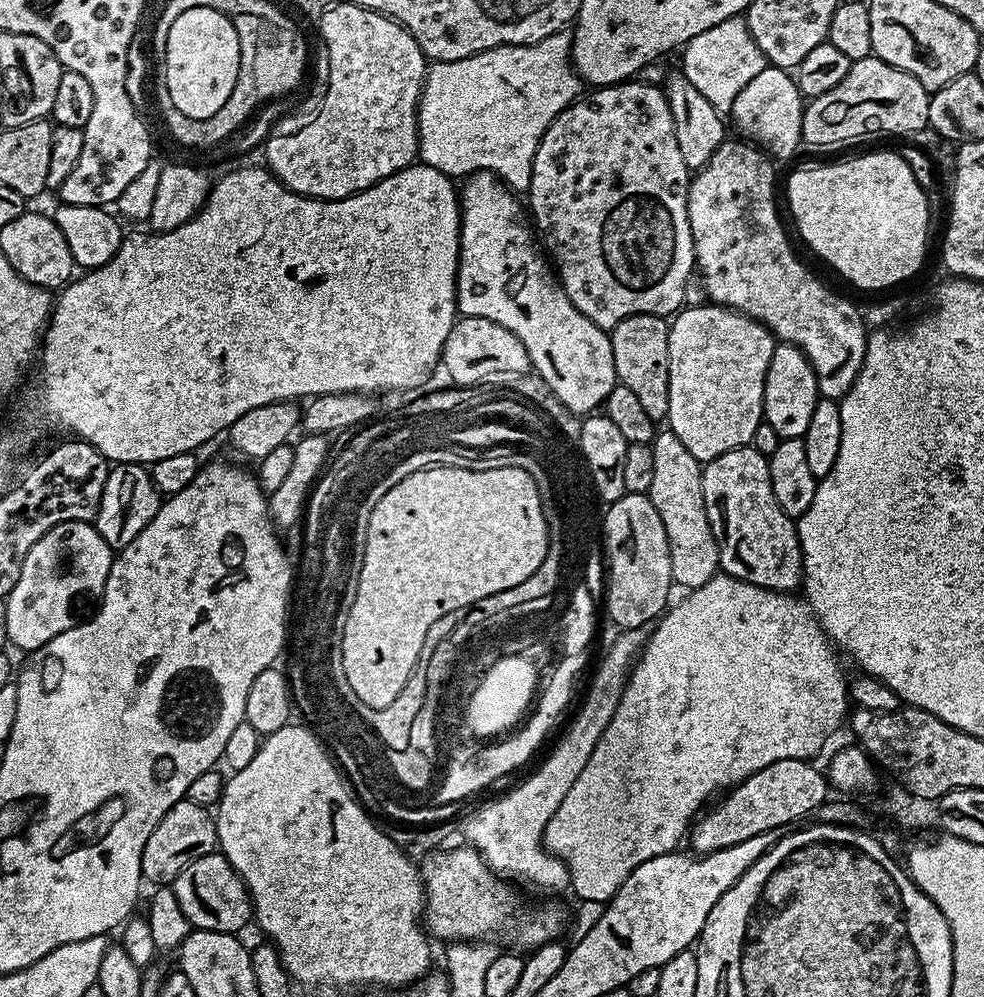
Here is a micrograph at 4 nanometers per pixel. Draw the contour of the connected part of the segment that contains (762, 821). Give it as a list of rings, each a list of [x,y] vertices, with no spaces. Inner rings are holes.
[[[775,760],[770,766],[758,770],[741,784],[735,785],[721,804],[713,803],[691,825],[691,851],[703,854],[726,850],[726,846],[746,842],[746,838],[754,838],[754,834],[766,834],[775,828],[784,830],[792,826],[787,824],[792,824],[803,816],[811,817],[830,796],[827,775],[821,769],[819,772],[814,765],[815,763],[806,760]]]

